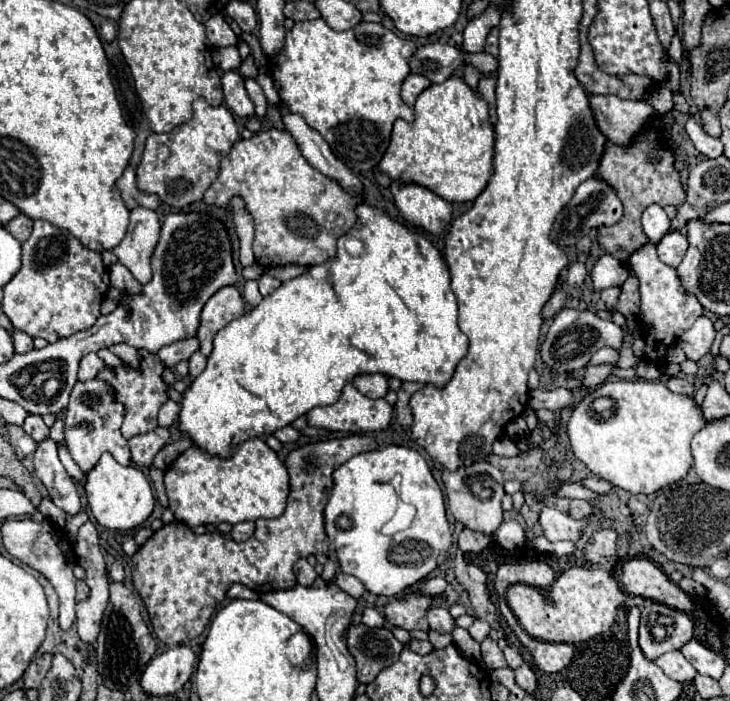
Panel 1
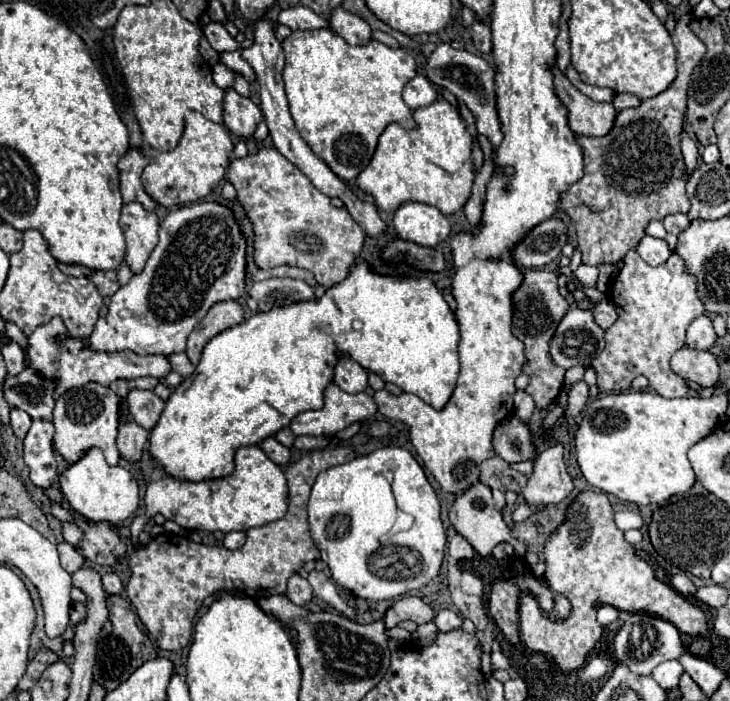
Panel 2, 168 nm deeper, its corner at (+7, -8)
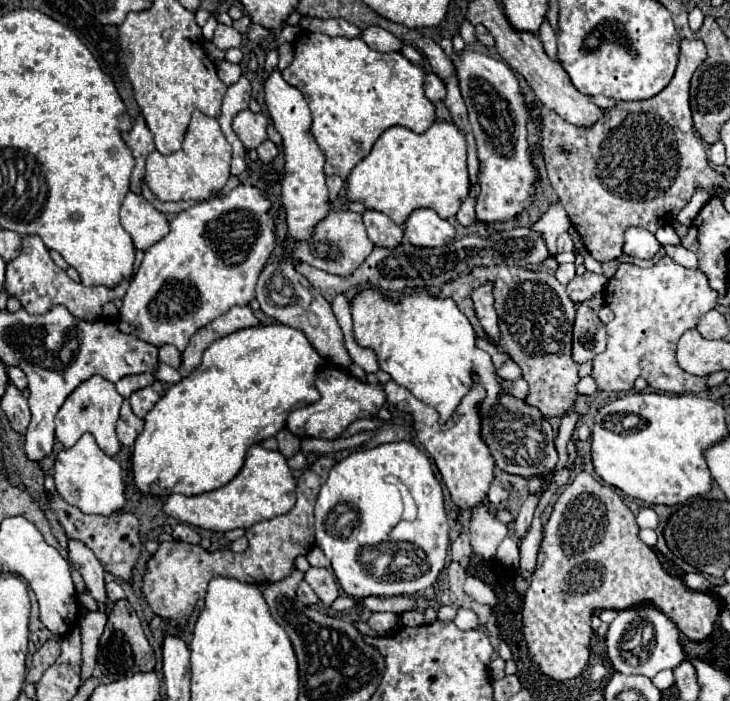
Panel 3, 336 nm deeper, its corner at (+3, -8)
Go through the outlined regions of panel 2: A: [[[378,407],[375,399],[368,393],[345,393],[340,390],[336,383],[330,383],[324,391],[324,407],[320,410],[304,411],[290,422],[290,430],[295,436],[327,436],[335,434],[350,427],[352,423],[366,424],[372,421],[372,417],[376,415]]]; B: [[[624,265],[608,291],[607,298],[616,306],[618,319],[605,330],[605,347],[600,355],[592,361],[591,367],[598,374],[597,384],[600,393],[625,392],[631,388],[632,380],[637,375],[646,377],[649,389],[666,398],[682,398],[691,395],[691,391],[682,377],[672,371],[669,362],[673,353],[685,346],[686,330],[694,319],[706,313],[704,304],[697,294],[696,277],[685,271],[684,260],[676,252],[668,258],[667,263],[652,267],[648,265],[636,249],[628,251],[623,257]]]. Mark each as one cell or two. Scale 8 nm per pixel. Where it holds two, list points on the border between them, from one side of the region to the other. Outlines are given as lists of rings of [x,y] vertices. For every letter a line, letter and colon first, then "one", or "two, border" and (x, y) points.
A: one
B: one

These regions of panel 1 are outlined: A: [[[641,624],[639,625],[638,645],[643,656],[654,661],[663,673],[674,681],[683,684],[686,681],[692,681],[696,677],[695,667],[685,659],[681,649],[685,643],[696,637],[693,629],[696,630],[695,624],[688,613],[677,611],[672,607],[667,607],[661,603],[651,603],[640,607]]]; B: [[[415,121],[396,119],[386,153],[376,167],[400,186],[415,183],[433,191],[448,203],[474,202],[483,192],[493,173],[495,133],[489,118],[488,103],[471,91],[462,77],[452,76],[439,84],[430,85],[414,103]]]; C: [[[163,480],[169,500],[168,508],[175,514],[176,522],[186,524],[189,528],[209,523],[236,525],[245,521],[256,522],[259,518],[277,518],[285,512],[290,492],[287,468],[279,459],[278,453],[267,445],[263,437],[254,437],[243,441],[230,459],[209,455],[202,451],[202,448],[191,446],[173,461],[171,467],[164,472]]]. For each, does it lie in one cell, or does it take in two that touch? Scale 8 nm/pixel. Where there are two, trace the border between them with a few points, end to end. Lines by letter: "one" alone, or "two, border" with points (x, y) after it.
A: two, border (680, 650), (669, 650), (661, 654), (654, 661)
B: one
C: one

